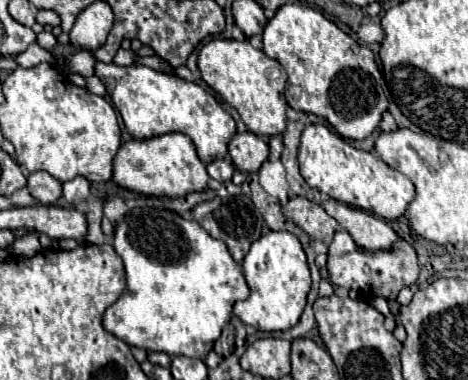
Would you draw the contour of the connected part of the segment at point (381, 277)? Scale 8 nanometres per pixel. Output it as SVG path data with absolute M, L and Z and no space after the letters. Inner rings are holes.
M347 231L335 233L333 243L329 245L329 253L327 253L327 271L329 271L329 281L335 287L357 291L361 295L383 297L389 303L397 299L397 293L403 287L413 285L419 277L417 253L405 239L399 239L391 251L365 251L355 245L355 241L351 239Z

